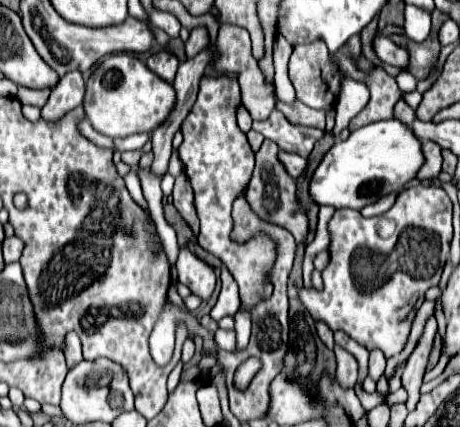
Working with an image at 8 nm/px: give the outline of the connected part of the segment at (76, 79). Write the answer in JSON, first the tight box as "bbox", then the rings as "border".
{"bbox":[41,71,85,121],"border":[[[69,71],[69,75],[63,75],[51,89],[47,103],[41,109],[43,119],[57,121],[67,111],[79,107],[83,103],[83,93],[85,93],[85,81],[81,71]]]}

